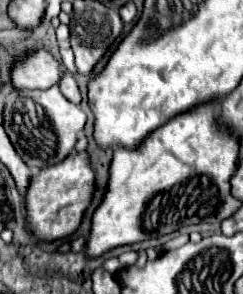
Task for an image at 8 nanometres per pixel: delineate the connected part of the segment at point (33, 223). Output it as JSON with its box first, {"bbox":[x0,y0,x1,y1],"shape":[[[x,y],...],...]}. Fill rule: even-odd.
{"bbox":[24,152,96,240],"shape":[[[78,152],[74,156],[68,156],[60,164],[40,170],[40,174],[32,178],[32,184],[24,202],[26,228],[40,240],[68,238],[78,230],[84,218],[84,212],[92,202],[94,190],[96,190],[96,174],[90,164],[90,156],[86,152]]]}

